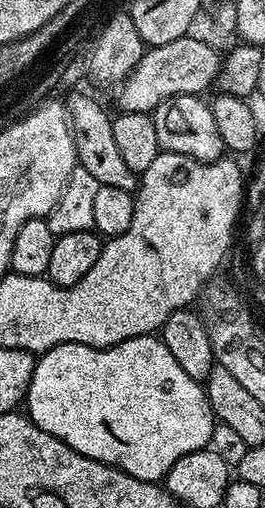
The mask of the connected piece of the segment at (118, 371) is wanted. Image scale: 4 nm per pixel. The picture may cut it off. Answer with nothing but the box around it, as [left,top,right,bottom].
[27,336,215,482]

